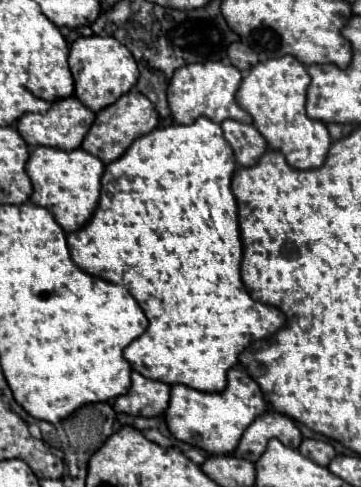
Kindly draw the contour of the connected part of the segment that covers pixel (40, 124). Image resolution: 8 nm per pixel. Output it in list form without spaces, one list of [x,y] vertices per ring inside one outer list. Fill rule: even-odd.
[[[70,96],[64,100],[56,100],[50,106],[50,110],[44,114],[24,114],[16,124],[16,130],[20,132],[24,142],[32,148],[34,146],[52,146],[52,148],[60,148],[60,150],[76,150],[76,148],[80,148],[94,118],[96,118],[96,114],[92,110],[88,110],[76,96]]]

